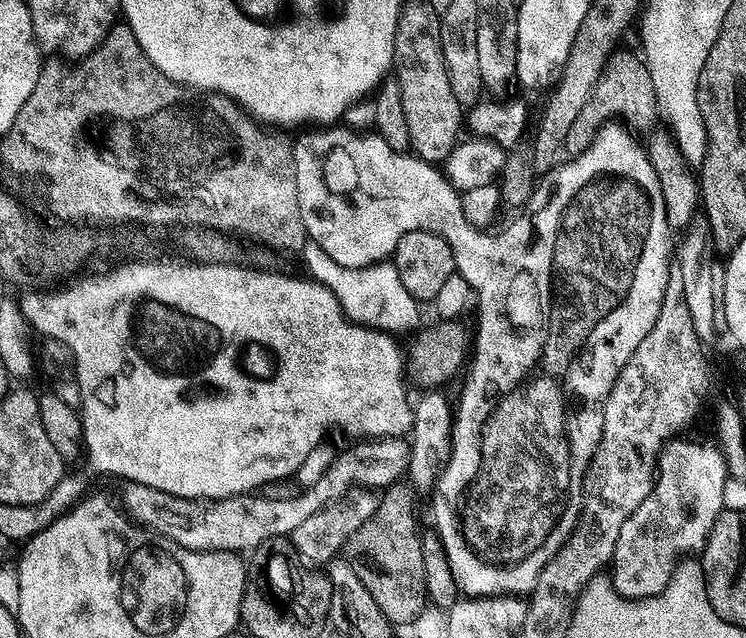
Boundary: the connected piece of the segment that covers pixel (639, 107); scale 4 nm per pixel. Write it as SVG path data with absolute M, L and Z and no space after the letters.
M616 54L608 61L607 68L608 76L598 78L589 100L575 119L570 132L566 134L565 145L569 149L572 147L585 150L591 147L601 129L614 121L612 119L615 116L625 116L628 120L634 119L635 116L644 116L646 123L657 123L658 109L654 98L654 82L650 82L650 74L646 70L643 59L636 54L633 56Z

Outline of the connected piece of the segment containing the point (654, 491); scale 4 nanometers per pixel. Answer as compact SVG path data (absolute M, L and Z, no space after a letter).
M672 438L660 449L656 458L654 479L646 498L622 522L618 530L618 538L614 542L614 556L610 561L610 587L626 600L647 600L668 587L677 564L703 549L718 514L725 511L722 490L730 471L721 449L715 443L703 444L700 440L680 439Z

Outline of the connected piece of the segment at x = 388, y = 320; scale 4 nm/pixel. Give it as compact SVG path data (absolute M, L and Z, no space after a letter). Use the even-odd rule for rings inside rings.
M311 242L305 243L302 259L308 267L307 275L322 286L326 286L326 290L330 290L334 298L338 298L342 310L355 324L377 328L380 332L389 334L408 331L411 333L421 327L421 301L415 300L410 290L402 286L402 278L398 278L395 263L381 262L365 268L338 266L338 262L334 262L320 246Z

